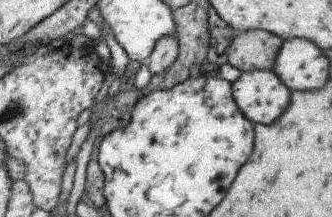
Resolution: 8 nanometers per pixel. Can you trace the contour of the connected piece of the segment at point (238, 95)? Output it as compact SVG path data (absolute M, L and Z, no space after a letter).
M245 70L230 83L230 90L239 111L253 123L269 125L289 103L289 91L271 70Z

